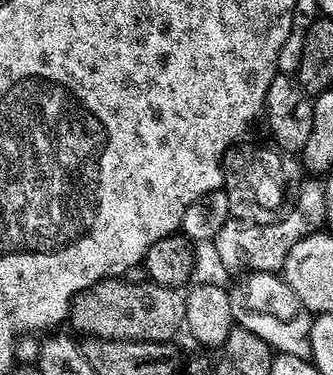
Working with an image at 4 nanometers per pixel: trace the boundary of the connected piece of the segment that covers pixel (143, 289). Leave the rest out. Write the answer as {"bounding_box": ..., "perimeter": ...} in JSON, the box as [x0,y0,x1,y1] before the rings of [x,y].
{"bounding_box":[67,278,185,342],"perimeter":[[[109,278],[99,280],[94,286],[82,290],[72,300],[68,308],[67,323],[72,324],[73,333],[81,332],[82,337],[91,338],[93,341],[102,340],[147,340],[149,342],[168,342],[172,335],[181,330],[184,321],[185,297],[175,288],[158,286],[151,282],[135,284],[132,278]]]}

